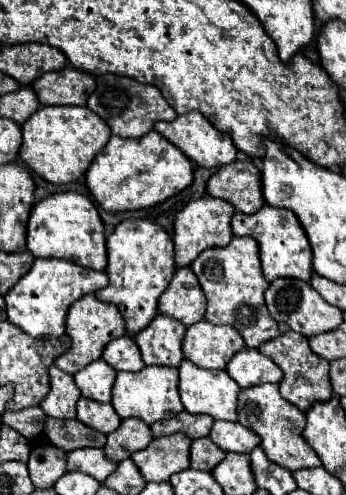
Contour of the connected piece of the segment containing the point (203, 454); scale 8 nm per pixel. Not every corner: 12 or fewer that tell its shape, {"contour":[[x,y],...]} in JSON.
{"contour":[[210,437],[192,441],[190,467],[212,471],[226,453]]}

